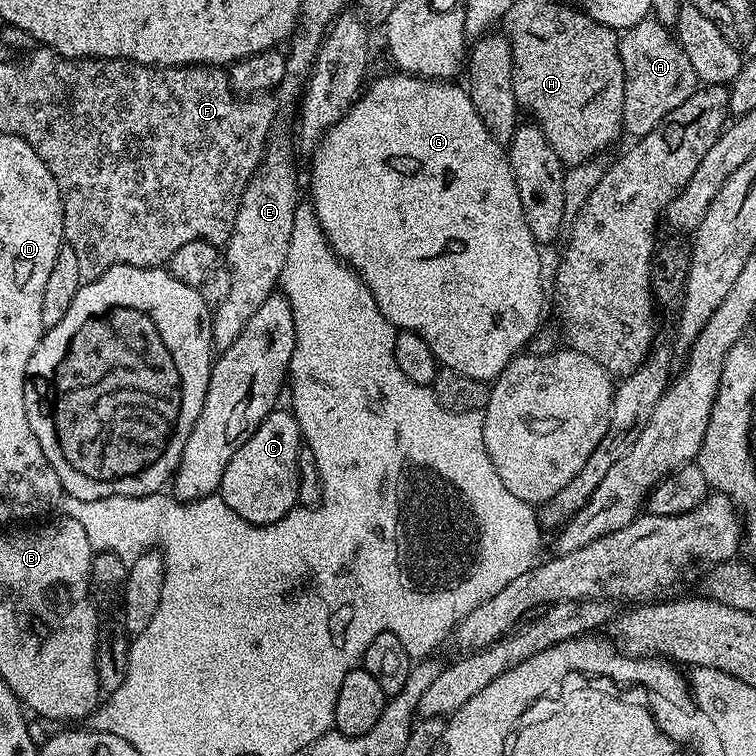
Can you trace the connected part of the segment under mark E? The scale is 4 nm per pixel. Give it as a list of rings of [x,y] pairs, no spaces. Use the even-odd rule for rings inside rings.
[[[273,135],[259,168],[242,194],[234,230],[222,252],[223,263],[228,263],[228,293],[211,313],[212,347],[217,353],[222,354],[234,346],[246,322],[254,318],[258,306],[277,291],[280,283],[282,266],[286,266],[286,253],[290,250],[290,234],[294,234],[294,210],[298,203],[291,148],[294,148],[293,143],[290,140],[288,143],[286,137]]]

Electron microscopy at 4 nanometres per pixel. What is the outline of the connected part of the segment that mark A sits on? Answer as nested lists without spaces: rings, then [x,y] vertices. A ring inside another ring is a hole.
[[[655,18],[638,22],[620,36],[620,57],[624,71],[623,131],[627,135],[629,132],[632,138],[650,134],[650,130],[668,119],[697,90],[698,81],[690,58],[686,58],[670,28]]]

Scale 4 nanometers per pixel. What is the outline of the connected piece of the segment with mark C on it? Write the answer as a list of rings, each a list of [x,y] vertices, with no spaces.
[[[274,410],[250,434],[250,438],[230,458],[218,496],[224,499],[223,507],[229,512],[246,518],[251,524],[276,524],[284,515],[297,507],[300,495],[298,450],[302,446],[300,427],[291,411]]]

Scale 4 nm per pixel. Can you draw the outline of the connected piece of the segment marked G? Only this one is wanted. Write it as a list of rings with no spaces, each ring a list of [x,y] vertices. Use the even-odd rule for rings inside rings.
[[[399,70],[393,71],[393,76],[380,76],[376,81],[369,83],[367,87],[361,91],[360,95],[352,102],[351,108],[345,113],[329,132],[324,135],[323,140],[316,145],[316,151],[311,157],[312,160],[312,196],[310,203],[314,206],[314,210],[318,214],[318,222],[322,222],[322,230],[326,234],[326,238],[330,242],[330,246],[339,255],[345,264],[348,264],[354,271],[358,272],[364,280],[364,285],[370,290],[370,294],[374,294],[374,302],[378,302],[378,310],[382,310],[382,314],[392,323],[393,328],[406,332],[413,332],[422,338],[426,338],[426,346],[430,346],[430,350],[434,350],[437,361],[443,367],[454,370],[458,374],[466,374],[466,378],[478,378],[479,380],[495,381],[496,377],[502,374],[502,370],[515,356],[521,355],[531,345],[532,337],[540,331],[544,316],[544,268],[540,265],[541,245],[537,244],[534,234],[530,234],[530,226],[526,226],[526,214],[522,214],[522,198],[518,198],[518,186],[516,179],[512,173],[512,167],[508,161],[508,154],[505,145],[501,141],[495,140],[490,134],[490,130],[486,130],[486,126],[482,122],[482,118],[478,118],[478,110],[475,109],[474,102],[469,96],[469,89],[462,86],[459,88],[456,82],[449,82],[444,78],[425,78],[422,76],[410,76],[406,72]]]

